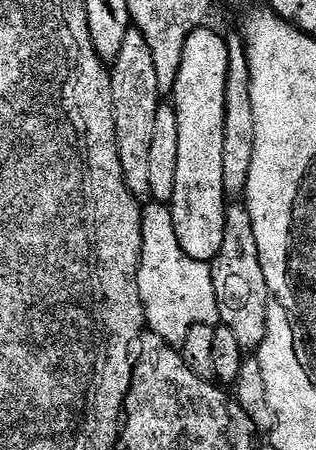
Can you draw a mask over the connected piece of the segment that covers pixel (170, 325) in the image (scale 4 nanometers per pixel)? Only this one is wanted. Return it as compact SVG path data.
M147 203L143 205L143 222L141 223L141 263L137 271L137 287L141 291L141 303L147 320L146 328L152 333L161 335L167 345L180 347L186 336L198 324L218 326L220 324L217 311L217 295L213 291L213 275L208 262L189 259L185 251L181 251L181 243L177 243L177 231L173 223L170 208L163 203Z

